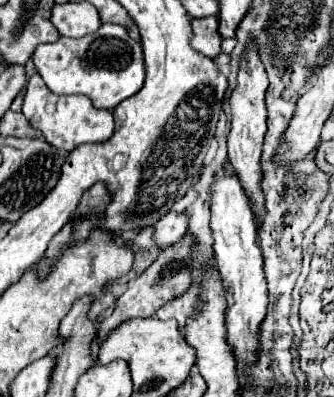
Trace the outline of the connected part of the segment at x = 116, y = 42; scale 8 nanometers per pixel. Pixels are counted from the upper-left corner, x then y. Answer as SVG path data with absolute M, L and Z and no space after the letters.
M111 23L101 25L95 35L85 35L81 39L59 37L55 43L39 45L33 53L33 63L53 93L87 95L103 109L115 109L123 99L135 95L145 81L141 45L135 43L121 25Z

